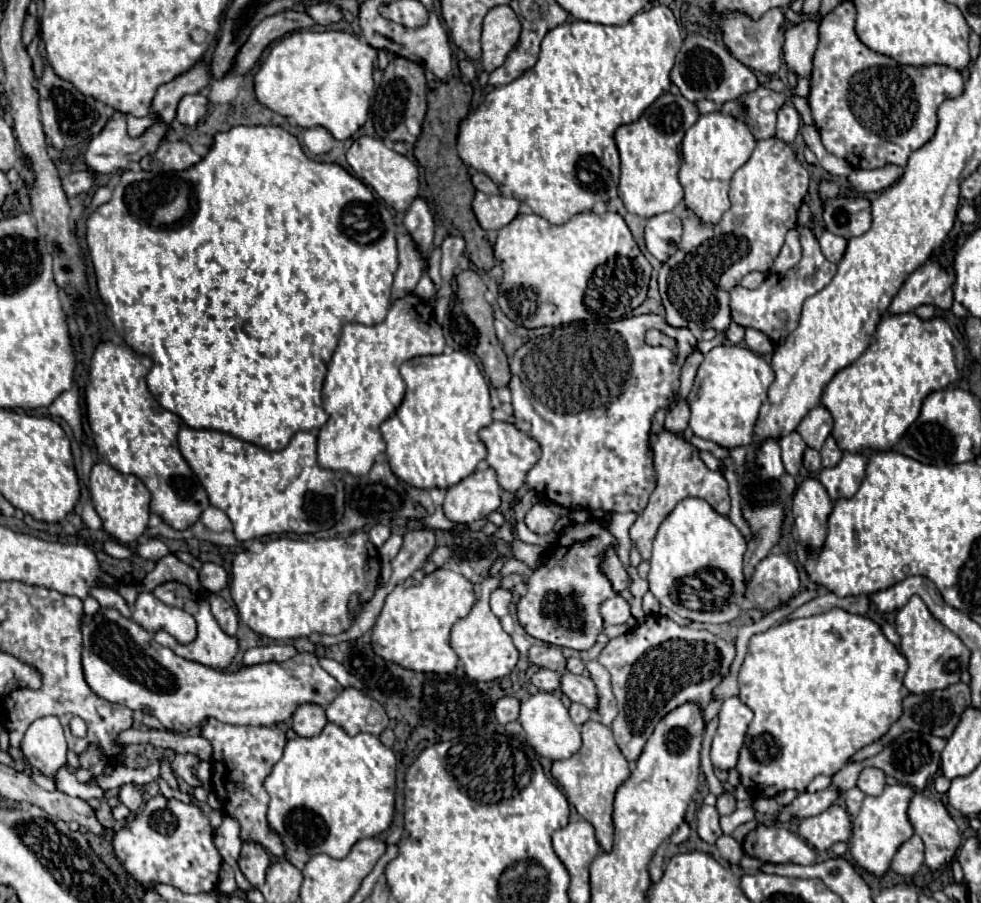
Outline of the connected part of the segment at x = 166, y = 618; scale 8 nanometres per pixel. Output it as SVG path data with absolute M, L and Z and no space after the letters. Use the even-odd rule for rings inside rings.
M141 593L137 597L133 621L137 621L137 625L149 633L167 631L179 643L191 643L197 637L197 623L193 621L193 615L177 607L167 607L151 593Z

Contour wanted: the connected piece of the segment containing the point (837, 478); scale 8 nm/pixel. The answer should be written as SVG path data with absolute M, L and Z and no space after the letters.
M843 453L841 461L835 467L823 469L819 473L819 481L825 485L829 497L833 501L841 497L853 497L857 493L863 477L865 477L867 457L861 453Z

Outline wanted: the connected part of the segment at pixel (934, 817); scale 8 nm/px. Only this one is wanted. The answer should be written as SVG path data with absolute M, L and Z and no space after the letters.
M917 793L909 803L909 821L925 843L925 865L931 871L953 861L961 845L961 835L941 801L935 803Z

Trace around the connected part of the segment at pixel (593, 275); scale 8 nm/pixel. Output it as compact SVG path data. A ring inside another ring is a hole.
M585 211L575 215L565 225L551 225L533 213L517 215L499 231L493 251L503 269L497 303L513 323L523 327L557 327L581 319L599 319L605 323L619 321L629 317L631 311L639 307L647 297L651 265L633 241L629 227L619 213L607 211L597 215L593 211Z

